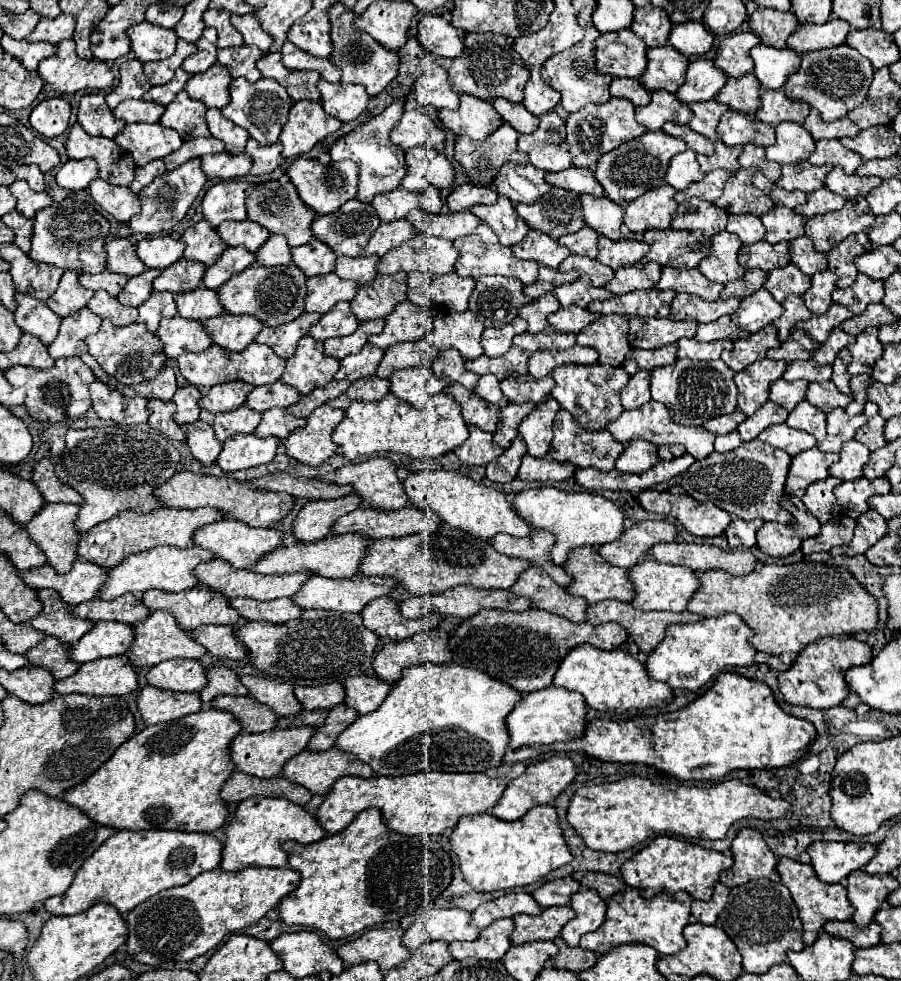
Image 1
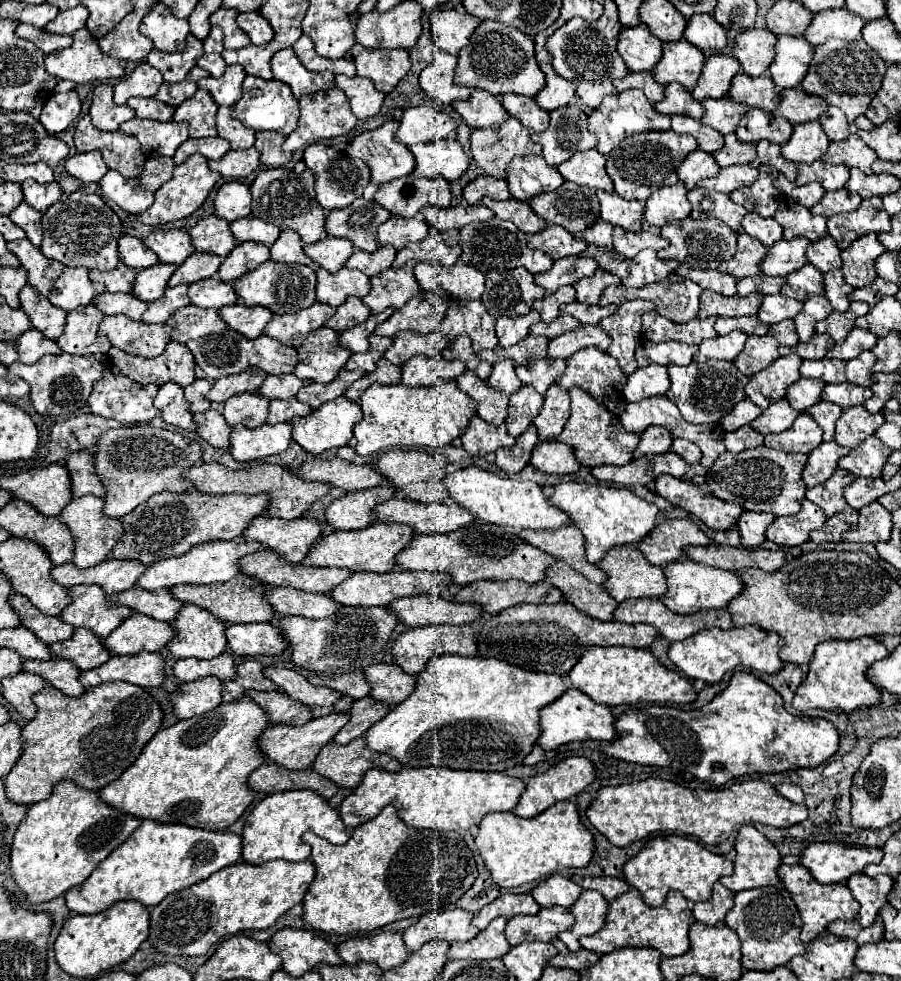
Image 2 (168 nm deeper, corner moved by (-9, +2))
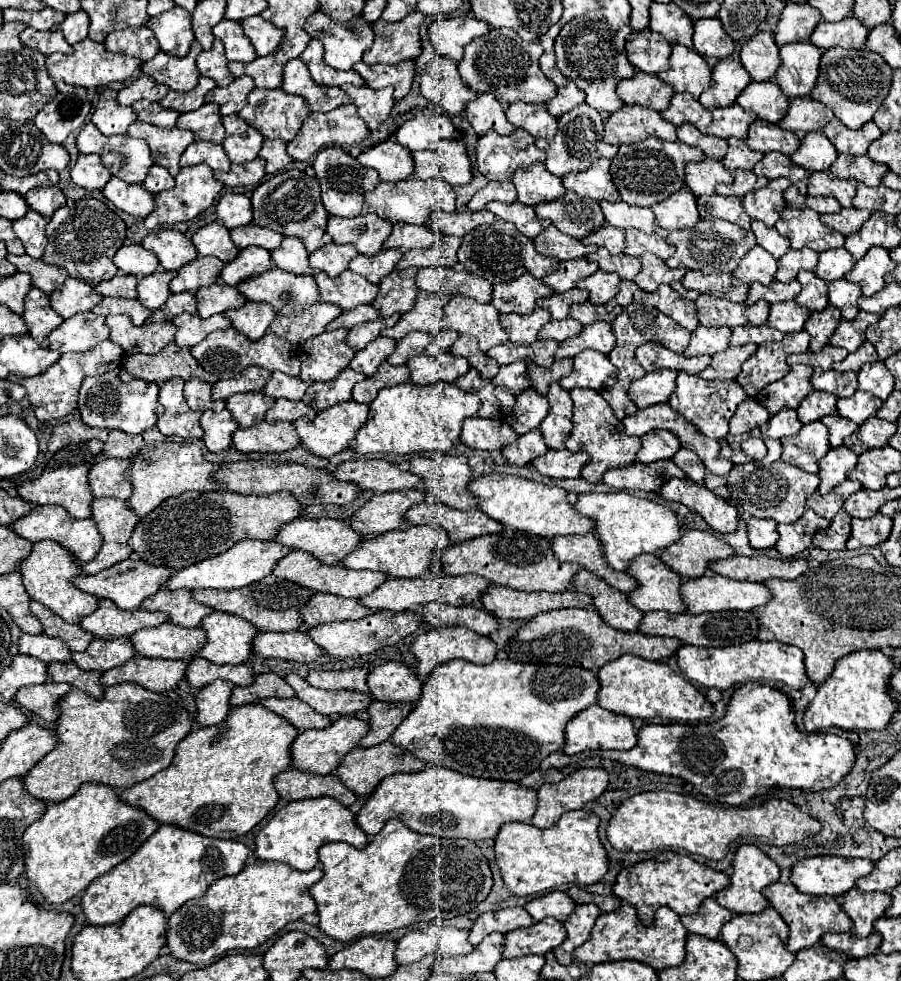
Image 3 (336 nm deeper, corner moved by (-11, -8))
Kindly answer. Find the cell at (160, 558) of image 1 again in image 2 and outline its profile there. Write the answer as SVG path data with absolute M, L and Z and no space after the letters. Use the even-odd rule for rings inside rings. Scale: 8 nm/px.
M233 539L233 541L209 541L203 545L195 545L191 547L185 555L181 557L173 557L173 559L163 559L153 563L137 581L137 587L147 589L147 591L155 591L161 587L175 587L179 583L195 583L195 585L207 585L207 583L225 583L229 579L233 579L235 575L241 573L239 567L239 559L247 553L255 553L259 549L265 549L265 545L257 543L257 541L243 541Z

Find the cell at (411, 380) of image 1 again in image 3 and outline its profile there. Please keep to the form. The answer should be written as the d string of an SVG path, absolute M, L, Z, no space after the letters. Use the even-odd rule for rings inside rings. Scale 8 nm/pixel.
M441 353L435 359L427 355L417 355L407 361L413 385L431 385L437 381L453 383L457 377L465 375L471 367L465 357L453 357L451 353Z

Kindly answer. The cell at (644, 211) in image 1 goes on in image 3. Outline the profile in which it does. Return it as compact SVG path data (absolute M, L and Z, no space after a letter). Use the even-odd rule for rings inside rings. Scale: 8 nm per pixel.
M689 187L679 189L669 199L651 207L657 219L657 225L667 231L693 229L699 221L699 211L695 205L695 195Z

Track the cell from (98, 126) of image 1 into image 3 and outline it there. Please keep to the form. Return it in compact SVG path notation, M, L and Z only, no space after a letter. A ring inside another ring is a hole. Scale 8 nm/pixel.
M105 89L99 95L99 103L95 107L95 113L91 117L93 125L103 135L121 135L127 131L127 127L137 119L135 111L131 107L117 105L117 91Z

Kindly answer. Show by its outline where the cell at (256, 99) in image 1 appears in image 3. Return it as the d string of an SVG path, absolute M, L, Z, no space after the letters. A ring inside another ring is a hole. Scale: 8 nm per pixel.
M255 87L239 115L265 139L291 141L309 115L309 109L299 95L289 95L281 89Z

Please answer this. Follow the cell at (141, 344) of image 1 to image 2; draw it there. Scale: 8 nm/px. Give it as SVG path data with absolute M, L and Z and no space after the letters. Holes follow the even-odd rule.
M105 315L99 329L111 339L111 345L141 357L159 357L171 341L167 323L149 325L133 321L127 315Z

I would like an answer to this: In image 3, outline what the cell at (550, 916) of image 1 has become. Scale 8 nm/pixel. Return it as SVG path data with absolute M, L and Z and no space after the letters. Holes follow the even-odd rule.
M545 917L543 921L533 923L527 929L515 929L505 935L505 951L503 957L513 959L521 955L545 955L553 951L565 941L565 927L561 921L553 917Z

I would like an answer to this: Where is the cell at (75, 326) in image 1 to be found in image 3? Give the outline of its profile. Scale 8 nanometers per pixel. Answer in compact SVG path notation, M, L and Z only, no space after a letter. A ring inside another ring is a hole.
M77 313L65 319L53 335L49 335L49 347L59 353L83 353L103 343L109 337L105 317L95 313Z

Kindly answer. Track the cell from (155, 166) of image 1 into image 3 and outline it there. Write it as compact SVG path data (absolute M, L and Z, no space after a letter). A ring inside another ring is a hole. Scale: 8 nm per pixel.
M151 165L145 181L143 181L143 187L149 191L149 193L159 193L159 191L165 191L165 189L171 189L175 185L175 179L169 175L169 171L161 165Z

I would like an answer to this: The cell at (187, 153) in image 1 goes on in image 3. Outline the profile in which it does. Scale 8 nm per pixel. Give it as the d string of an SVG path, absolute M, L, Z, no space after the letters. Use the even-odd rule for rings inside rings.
M209 141L193 143L181 155L181 167L193 167L199 163L207 163L213 171L229 171L229 159L225 155L225 149Z

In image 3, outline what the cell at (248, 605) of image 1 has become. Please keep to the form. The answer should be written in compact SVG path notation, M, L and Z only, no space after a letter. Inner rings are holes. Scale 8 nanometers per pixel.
M315 593L307 603L301 605L301 619L307 629L333 621L355 621L371 613L375 611L361 607L357 599L343 599L327 593Z

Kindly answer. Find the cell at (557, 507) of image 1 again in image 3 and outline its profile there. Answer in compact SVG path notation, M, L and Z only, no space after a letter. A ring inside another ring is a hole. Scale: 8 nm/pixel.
M625 491L619 493L583 493L577 497L573 505L581 515L595 521L593 531L599 537L603 547L603 557L613 571L625 571L627 563L641 553L659 553L663 547L675 543L681 535L681 525L677 515L659 503L649 499L641 499L629 495Z

